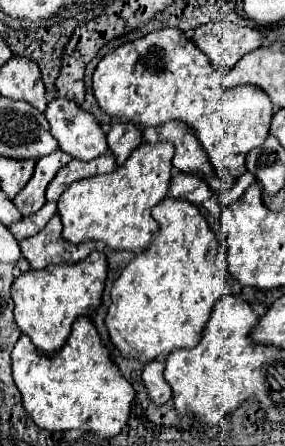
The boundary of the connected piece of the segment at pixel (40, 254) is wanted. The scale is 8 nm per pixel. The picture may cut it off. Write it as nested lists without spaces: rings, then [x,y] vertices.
[[[57,214],[49,220],[49,226],[41,230],[41,234],[19,242],[19,246],[33,270],[43,270],[49,264],[75,264],[95,250],[95,242],[85,242],[81,246],[65,242],[61,238],[61,220]]]

